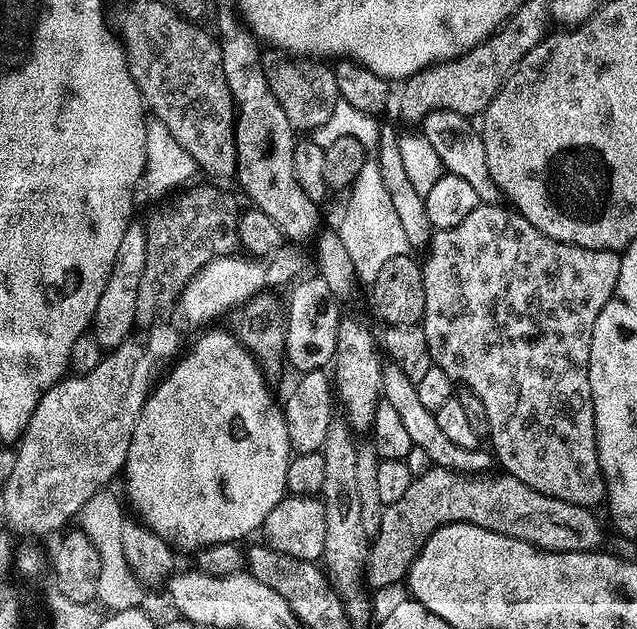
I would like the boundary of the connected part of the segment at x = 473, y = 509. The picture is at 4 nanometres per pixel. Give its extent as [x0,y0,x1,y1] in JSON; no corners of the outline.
[363,465,604,589]

